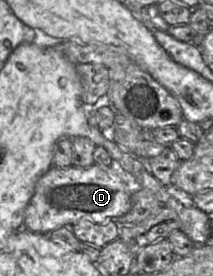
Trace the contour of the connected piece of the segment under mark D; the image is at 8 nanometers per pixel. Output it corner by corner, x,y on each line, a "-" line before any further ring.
93,164
82,168
74,165
58,168
52,166
36,183
34,194
30,199
24,213
24,228
40,234
49,234
53,230
78,223
79,221
91,221
104,223
126,214
131,208
131,196
138,185
137,180
129,172
114,165
102,167

